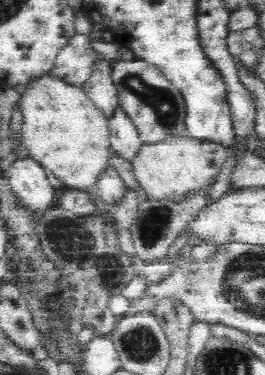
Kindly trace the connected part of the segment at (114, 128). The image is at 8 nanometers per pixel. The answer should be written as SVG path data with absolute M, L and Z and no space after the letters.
M120 103L114 107L114 113L107 120L111 147L124 159L132 159L132 155L136 153L142 142L134 122L120 107Z

